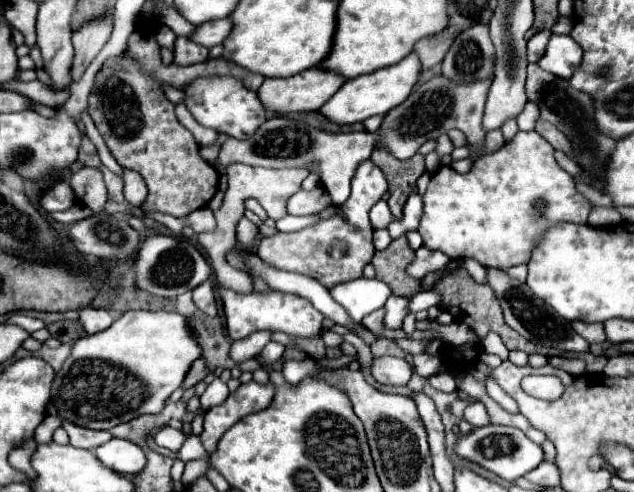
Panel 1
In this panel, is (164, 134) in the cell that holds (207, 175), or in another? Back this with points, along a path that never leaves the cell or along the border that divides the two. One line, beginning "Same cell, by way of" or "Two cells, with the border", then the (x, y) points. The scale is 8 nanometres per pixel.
Same cell, by way of (181, 161)

